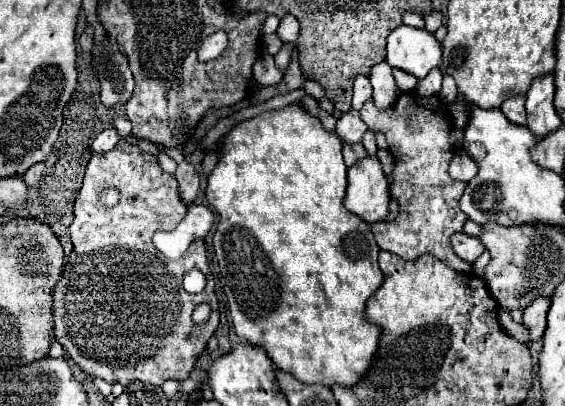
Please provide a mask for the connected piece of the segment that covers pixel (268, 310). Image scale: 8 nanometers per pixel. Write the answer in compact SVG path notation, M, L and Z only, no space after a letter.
M290 104L282 110L264 112L248 122L240 122L238 126L234 126L222 142L222 154L218 158L216 168L210 174L208 188L206 188L206 198L220 216L220 222L214 232L214 252L218 258L220 274L226 280L224 290L226 290L230 318L234 322L236 334L250 344L264 346L278 370L290 372L296 380L300 380L304 384L324 384L328 388L332 388L336 384L344 386L344 388L352 388L354 384L358 384L372 368L372 362L374 362L374 356L376 356L378 344L380 344L380 326L368 324L368 320L366 320L366 300L384 282L384 274L378 268L380 248L374 242L370 224L366 224L360 216L356 216L344 208L344 196L346 196L346 164L342 160L342 142L334 132L328 132L320 124L318 118L304 112L300 104Z

